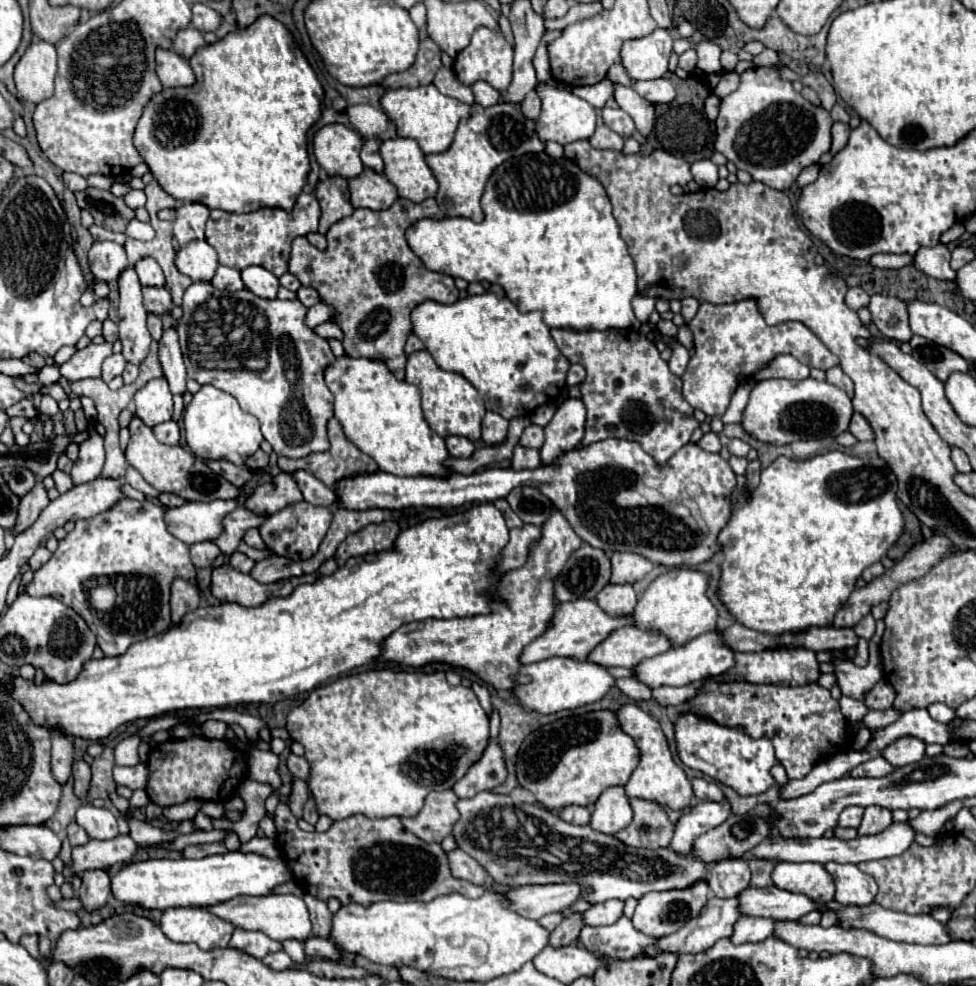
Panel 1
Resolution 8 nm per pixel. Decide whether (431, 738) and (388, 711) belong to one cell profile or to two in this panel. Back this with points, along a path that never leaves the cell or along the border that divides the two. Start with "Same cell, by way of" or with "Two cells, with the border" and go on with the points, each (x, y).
Same cell, by way of (405, 743)

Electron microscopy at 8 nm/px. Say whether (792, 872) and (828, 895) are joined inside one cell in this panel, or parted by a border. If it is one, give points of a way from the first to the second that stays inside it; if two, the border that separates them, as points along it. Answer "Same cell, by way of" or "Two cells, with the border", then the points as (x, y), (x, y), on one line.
Same cell, by way of (815, 873)

